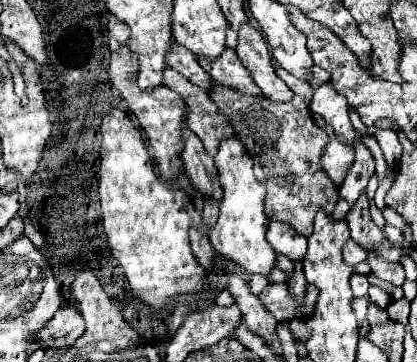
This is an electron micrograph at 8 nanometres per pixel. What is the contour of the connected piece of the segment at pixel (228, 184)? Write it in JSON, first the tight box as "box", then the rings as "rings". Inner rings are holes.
{"box":[209,140,277,278],"rings":[[[223,140],[215,156],[215,166],[223,186],[223,200],[219,206],[219,220],[209,232],[209,242],[217,254],[237,262],[251,274],[267,278],[277,264],[277,254],[265,238],[269,224],[265,214],[265,186],[253,174],[251,154],[239,140]]]}

